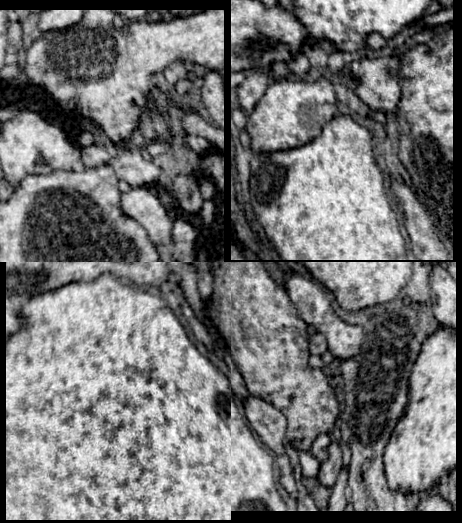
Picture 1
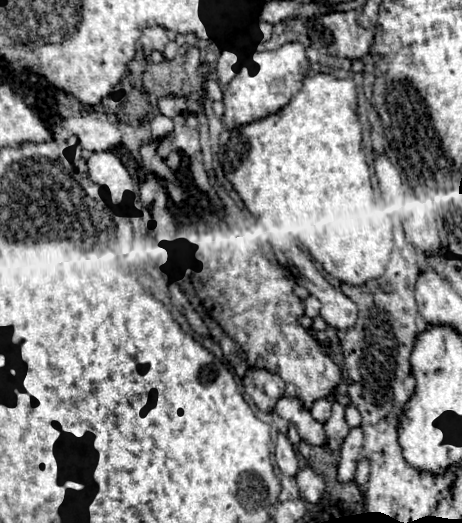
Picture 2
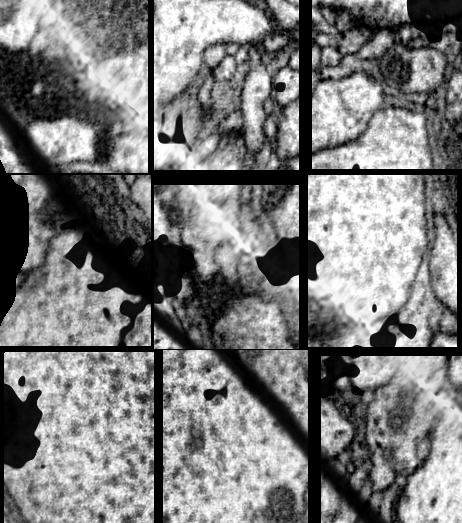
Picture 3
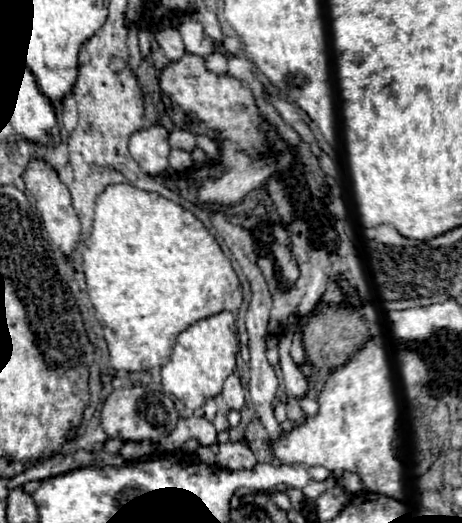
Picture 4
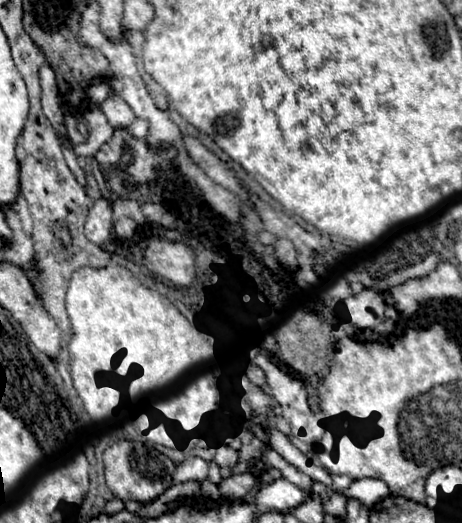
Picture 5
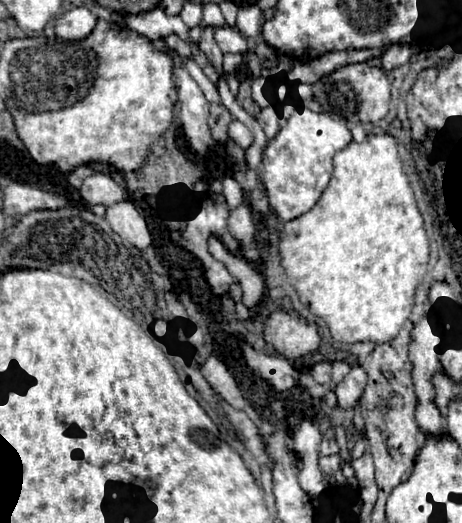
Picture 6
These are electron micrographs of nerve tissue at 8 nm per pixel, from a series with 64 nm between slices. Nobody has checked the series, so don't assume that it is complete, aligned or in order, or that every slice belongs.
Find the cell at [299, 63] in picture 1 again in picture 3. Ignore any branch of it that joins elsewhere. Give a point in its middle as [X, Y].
[330, 56]

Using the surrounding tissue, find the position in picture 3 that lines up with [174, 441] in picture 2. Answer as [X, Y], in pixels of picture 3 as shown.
[212, 444]

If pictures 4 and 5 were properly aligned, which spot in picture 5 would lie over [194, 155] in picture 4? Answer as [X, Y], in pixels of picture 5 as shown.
[137, 217]

